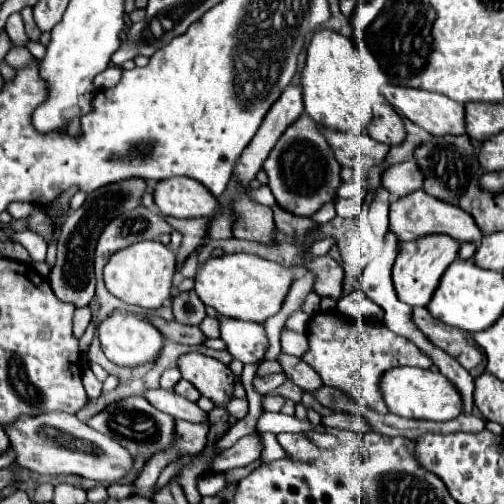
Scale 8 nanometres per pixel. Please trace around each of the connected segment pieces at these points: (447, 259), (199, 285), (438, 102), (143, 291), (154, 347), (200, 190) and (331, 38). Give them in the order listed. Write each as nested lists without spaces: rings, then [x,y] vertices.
[[[428,235],[428,237],[420,237],[418,241],[402,241],[400,253],[396,255],[392,267],[394,289],[400,301],[408,303],[410,307],[426,307],[440,283],[440,277],[444,275],[448,265],[458,257],[458,249],[460,243],[446,235]]]
[[[248,253],[210,257],[196,273],[194,291],[198,293],[204,305],[214,307],[224,317],[264,323],[270,315],[280,311],[282,301],[294,281],[294,273],[296,269],[286,269],[286,267],[280,267],[278,263],[264,261]]]
[[[384,85],[380,91],[386,101],[398,109],[404,117],[408,117],[418,127],[426,129],[430,135],[464,135],[464,105],[458,101],[452,101],[450,97],[434,91],[424,89],[412,89],[412,87],[398,87],[398,85]]]
[[[142,241],[124,247],[112,253],[104,267],[106,289],[124,303],[140,305],[146,309],[158,309],[168,301],[174,275],[176,275],[176,257],[170,251],[170,247],[162,245],[160,241]]]
[[[118,311],[98,323],[98,339],[100,339],[104,355],[112,363],[130,367],[130,369],[154,361],[162,351],[162,333],[152,323],[148,323],[148,319],[142,319],[138,315],[118,313]]]
[[[172,177],[156,183],[154,203],[164,215],[204,217],[204,213],[212,213],[212,205],[216,205],[216,197],[202,183],[194,179]]]
[[[320,29],[314,33],[308,45],[306,65],[300,73],[304,111],[322,127],[360,133],[372,119],[374,100],[381,98],[376,87],[380,87],[379,82],[383,78],[386,79],[378,61],[372,57],[366,45],[356,45],[354,39],[332,29]]]

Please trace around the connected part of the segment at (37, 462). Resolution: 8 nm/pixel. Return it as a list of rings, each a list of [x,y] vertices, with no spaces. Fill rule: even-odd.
[[[42,413],[42,415],[20,415],[12,425],[8,425],[6,435],[10,437],[12,449],[16,451],[16,463],[34,473],[44,475],[80,475],[94,481],[118,483],[130,469],[130,453],[108,435],[88,429],[76,415],[68,413]]]

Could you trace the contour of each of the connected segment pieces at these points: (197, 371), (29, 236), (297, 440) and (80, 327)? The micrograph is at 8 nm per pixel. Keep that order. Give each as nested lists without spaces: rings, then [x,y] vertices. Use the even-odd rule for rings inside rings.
[[[190,351],[180,355],[178,369],[186,381],[216,405],[226,405],[230,401],[234,377],[228,365],[198,351]]]
[[[32,231],[14,233],[14,241],[18,241],[20,245],[26,247],[26,251],[30,253],[30,263],[40,263],[46,259],[46,243],[36,233],[32,233]]]
[[[280,433],[278,441],[288,451],[290,459],[312,461],[320,455],[320,447],[312,439],[308,439],[304,433]]]
[[[90,307],[76,309],[76,313],[74,313],[74,335],[76,335],[78,339],[84,335],[84,331],[86,331],[86,327],[88,327],[90,319],[92,319],[92,311],[90,311]]]

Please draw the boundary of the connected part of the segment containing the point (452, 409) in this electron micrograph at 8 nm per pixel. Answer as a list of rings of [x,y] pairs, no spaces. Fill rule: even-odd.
[[[390,367],[380,379],[380,393],[390,413],[410,419],[428,419],[428,421],[448,421],[460,415],[462,401],[454,385],[430,369],[420,367]]]

